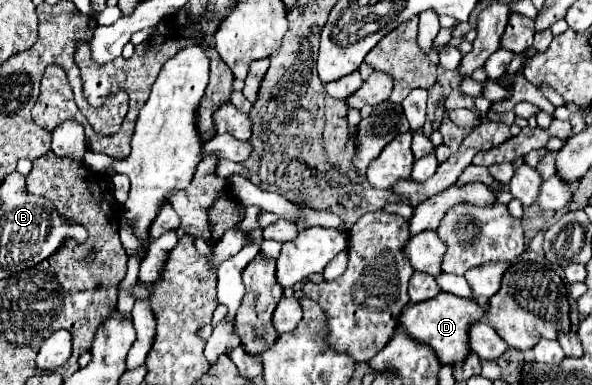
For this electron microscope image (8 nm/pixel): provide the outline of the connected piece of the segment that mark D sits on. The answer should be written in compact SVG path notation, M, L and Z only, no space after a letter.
M440 293L436 299L418 303L418 305L408 305L404 309L404 315L400 317L400 329L398 331L408 331L412 333L414 339L428 343L438 355L444 365L456 365L462 363L468 353L470 353L470 339L468 331L474 323L480 323L486 311L474 301L474 299L464 299L456 297L452 293Z

